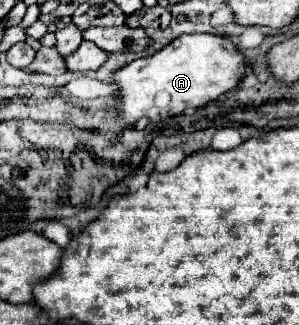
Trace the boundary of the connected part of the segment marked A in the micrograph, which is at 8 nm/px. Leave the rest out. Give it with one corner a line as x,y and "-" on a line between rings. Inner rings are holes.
182,34
154,56
134,60
112,74
112,84
118,86
118,112
114,116
124,128
128,128
140,118
148,118
148,122
156,124
182,114
186,108
200,108
208,100
216,100
234,90
244,68
244,56
228,38
216,34

